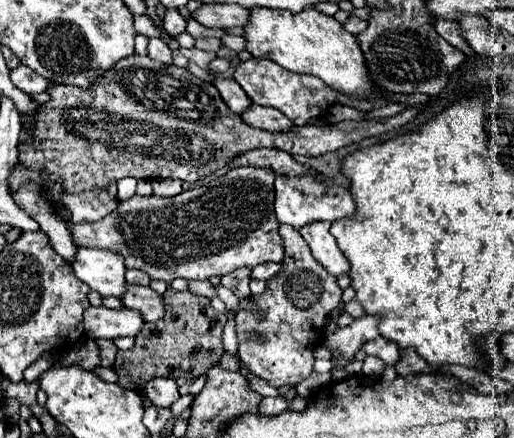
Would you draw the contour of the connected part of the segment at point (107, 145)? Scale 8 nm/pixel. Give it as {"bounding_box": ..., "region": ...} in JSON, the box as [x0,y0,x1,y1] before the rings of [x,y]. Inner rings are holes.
{"bounding_box":[19,55,423,193],"region":[[[141,55],[121,59],[109,71],[105,71],[91,89],[57,85],[57,87],[49,87],[47,91],[51,95],[51,101],[41,105],[37,113],[33,125],[35,141],[31,141],[31,137],[27,137],[25,131],[21,131],[19,135],[19,161],[27,169],[41,171],[43,179],[47,179],[51,185],[57,183],[67,193],[101,189],[107,187],[111,181],[119,181],[123,177],[197,181],[225,167],[233,157],[259,147],[281,149],[287,151],[289,155],[323,155],[347,147],[351,143],[357,143],[365,137],[377,137],[397,127],[403,127],[411,123],[417,113],[423,111],[423,105],[415,105],[415,107],[407,107],[403,113],[389,119],[341,121],[325,127],[303,125],[303,127],[295,127],[289,133],[271,133],[271,131],[249,127],[241,119],[241,115],[229,111],[215,85],[203,83],[187,69],[175,65],[163,65]]]}

